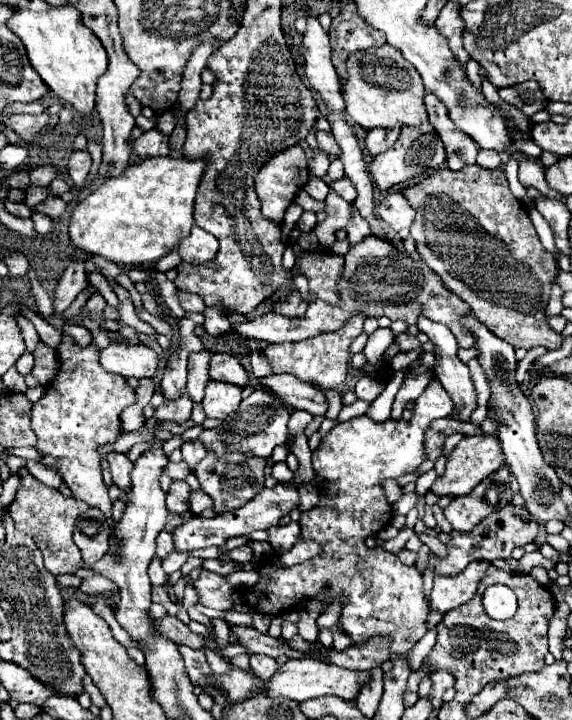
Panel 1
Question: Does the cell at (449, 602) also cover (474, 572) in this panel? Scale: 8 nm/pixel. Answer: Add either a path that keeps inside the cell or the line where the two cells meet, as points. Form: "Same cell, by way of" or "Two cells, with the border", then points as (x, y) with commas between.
Same cell, by way of (459, 586)

